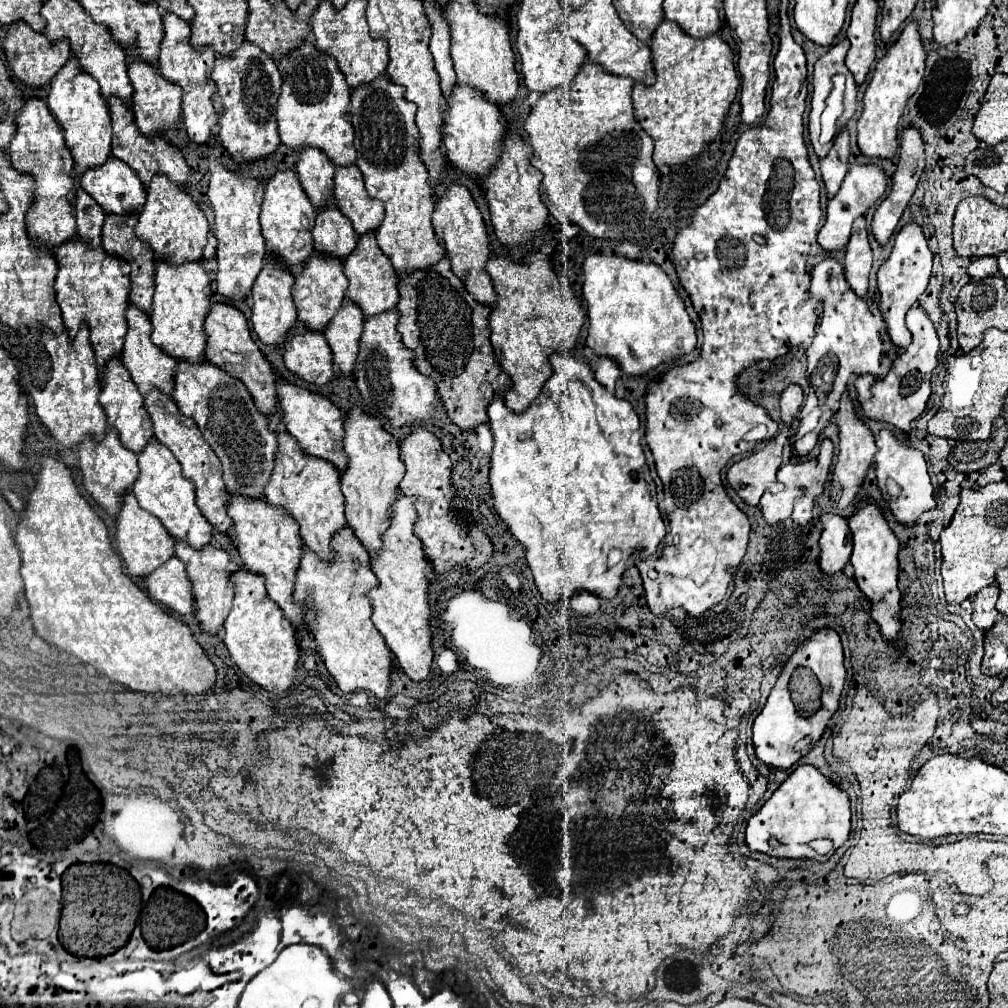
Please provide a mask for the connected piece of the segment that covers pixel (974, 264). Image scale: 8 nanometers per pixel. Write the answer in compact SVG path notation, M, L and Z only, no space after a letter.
M984 256L984 258L974 258L968 266L968 276L974 278L974 280L980 280L980 278L988 278L988 276L994 276L998 272L998 266L996 266L996 258L994 256Z

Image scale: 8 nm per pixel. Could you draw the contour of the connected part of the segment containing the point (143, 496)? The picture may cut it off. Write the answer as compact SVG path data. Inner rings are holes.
M152 438L148 442L148 448L144 448L144 452L138 454L138 464L140 464L140 476L132 492L138 498L140 506L152 512L176 540L186 542L192 548L204 548L206 544L210 544L214 528L198 510L194 498L194 482L182 476L180 462L176 460L176 456L156 438Z

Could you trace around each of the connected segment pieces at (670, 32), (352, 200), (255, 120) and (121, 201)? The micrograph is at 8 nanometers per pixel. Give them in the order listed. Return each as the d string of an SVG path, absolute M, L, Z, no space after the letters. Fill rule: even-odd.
M664 20L658 30L654 32L650 40L652 50L652 64L656 72L656 84L652 88L644 88L642 84L636 84L632 90L632 102L634 102L634 114L644 132L654 140L654 164L660 166L682 166L690 158L696 158L704 152L706 146L714 142L714 138L720 134L722 124L726 120L726 114L736 98L738 92L738 74L734 70L734 54L730 46L718 38L692 38L686 32L682 32L676 24Z
M356 166L336 168L334 182L336 206L346 214L346 218L350 218L356 236L364 236L366 232L376 230L384 220L384 208L380 200L368 196L360 170Z
M244 42L238 52L228 58L216 58L212 80L218 88L216 108L220 110L220 142L236 164L250 164L270 156L280 136L276 132L276 102L280 96L282 76L276 64L258 46Z
M110 156L106 164L88 170L82 176L80 186L100 204L106 214L136 216L146 200L146 188L134 170L114 156Z

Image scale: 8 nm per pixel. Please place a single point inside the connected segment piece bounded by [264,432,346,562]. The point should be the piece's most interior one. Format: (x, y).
(308, 489)

